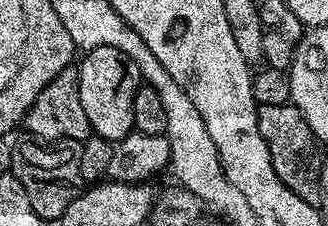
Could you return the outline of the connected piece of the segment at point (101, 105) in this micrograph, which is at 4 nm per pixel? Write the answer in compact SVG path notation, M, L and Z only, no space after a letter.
M101 46L87 50L77 63L80 76L80 104L84 104L84 116L88 116L91 131L97 137L115 143L124 140L134 130L132 100L142 82L142 73L136 64L120 48Z

